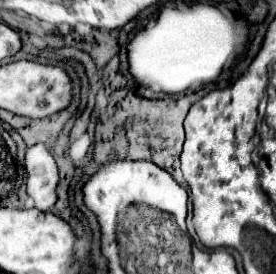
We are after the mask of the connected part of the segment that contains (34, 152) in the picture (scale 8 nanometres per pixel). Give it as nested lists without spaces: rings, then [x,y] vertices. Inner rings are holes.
[[[46,145],[26,149],[26,191],[34,199],[36,209],[50,211],[56,203],[58,167]]]

